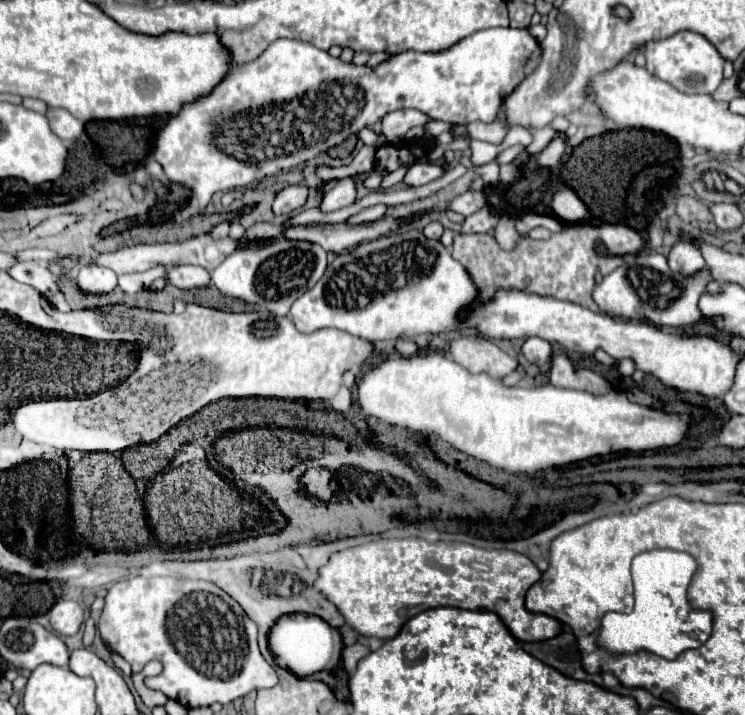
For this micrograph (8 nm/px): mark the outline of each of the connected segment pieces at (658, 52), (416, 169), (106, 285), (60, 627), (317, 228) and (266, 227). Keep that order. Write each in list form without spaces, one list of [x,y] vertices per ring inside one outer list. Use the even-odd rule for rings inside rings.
[[[681,30],[665,40],[647,42],[643,46],[647,58],[647,70],[659,80],[675,86],[685,94],[713,94],[723,82],[723,64],[725,60],[717,52],[717,48],[701,34]]]
[[[415,162],[415,164],[407,170],[403,182],[405,182],[407,186],[423,186],[423,184],[429,184],[431,180],[441,178],[441,176],[443,176],[443,168]]]
[[[87,264],[79,268],[77,286],[85,294],[109,294],[117,286],[117,274],[109,268]]]
[[[59,600],[51,612],[49,612],[49,620],[55,632],[59,632],[61,636],[73,636],[77,634],[81,622],[83,622],[83,608],[79,602],[75,600]]]
[[[385,216],[377,222],[369,224],[309,224],[309,226],[291,226],[287,228],[287,240],[307,240],[323,246],[327,252],[341,254],[343,250],[353,248],[355,244],[363,240],[375,240],[383,234],[389,234],[391,230],[399,228],[403,224],[403,218]]]
[[[255,224],[253,228],[249,228],[245,232],[245,238],[249,238],[249,240],[257,238],[257,240],[271,240],[271,242],[275,242],[275,240],[281,238],[281,230],[283,230],[281,224],[277,224],[277,226],[273,226],[273,224]]]

